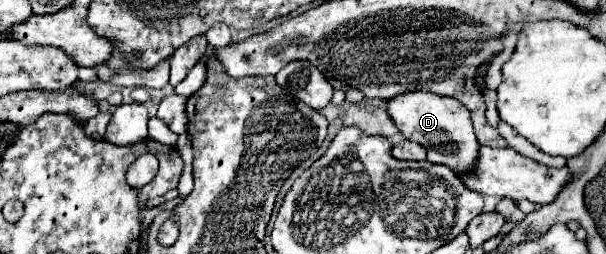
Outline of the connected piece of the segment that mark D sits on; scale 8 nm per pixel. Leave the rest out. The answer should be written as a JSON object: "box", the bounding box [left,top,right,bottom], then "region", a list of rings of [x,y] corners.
{"box":[386,91,480,171],"region":[[[410,91],[386,99],[386,111],[406,139],[426,147],[428,153],[426,161],[448,165],[450,169],[456,171],[464,171],[464,167],[474,165],[480,143],[476,141],[470,113],[460,101],[452,97],[436,95],[432,91]]]}

